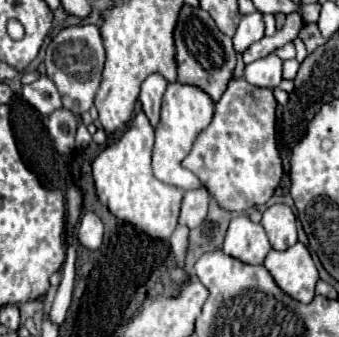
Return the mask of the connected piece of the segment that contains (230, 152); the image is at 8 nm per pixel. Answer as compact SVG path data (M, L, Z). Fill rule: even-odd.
M237 76L229 80L227 90L215 102L211 124L197 134L191 152L181 164L203 182L219 208L247 212L263 206L279 186L283 162L275 138L275 110L277 100L271 88L253 86Z

